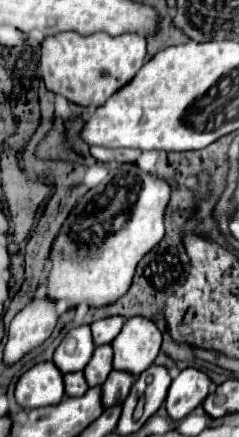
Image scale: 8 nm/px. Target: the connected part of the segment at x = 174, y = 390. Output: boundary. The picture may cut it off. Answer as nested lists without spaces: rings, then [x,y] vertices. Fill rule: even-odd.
[[[194,367],[184,369],[168,389],[168,397],[166,397],[168,415],[174,421],[186,417],[194,407],[198,407],[206,399],[210,391],[210,383],[212,381],[204,371],[198,371]]]

